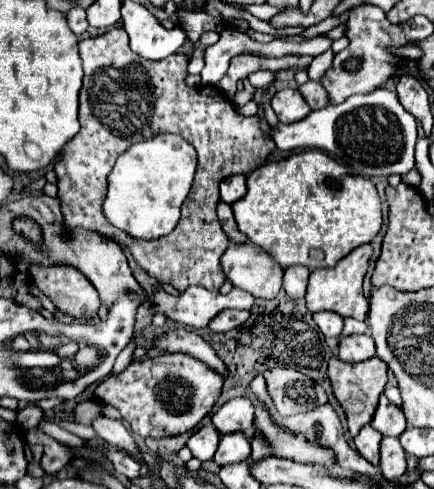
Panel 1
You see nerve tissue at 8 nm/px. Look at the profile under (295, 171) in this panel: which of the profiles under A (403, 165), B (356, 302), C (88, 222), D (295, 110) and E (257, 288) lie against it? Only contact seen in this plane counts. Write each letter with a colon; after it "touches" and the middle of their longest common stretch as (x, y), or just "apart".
A: touches (338, 160)
B: touches (341, 258)
C: touches (235, 173)
D: apart
E: touches (267, 254)

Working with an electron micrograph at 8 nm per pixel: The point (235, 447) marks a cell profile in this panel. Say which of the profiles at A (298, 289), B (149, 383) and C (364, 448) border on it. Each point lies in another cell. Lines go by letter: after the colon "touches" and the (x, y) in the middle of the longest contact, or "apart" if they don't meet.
A: apart
B: apart
C: apart

